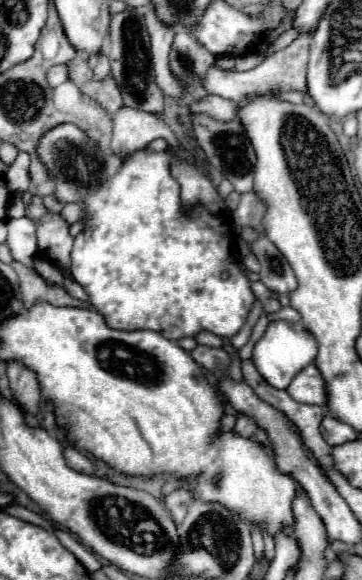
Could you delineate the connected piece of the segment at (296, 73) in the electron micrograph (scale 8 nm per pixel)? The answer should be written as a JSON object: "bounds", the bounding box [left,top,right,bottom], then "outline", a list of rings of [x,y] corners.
{"bounds":[204,32,314,106],"outline":[[[312,32],[298,36],[290,46],[266,56],[254,70],[248,72],[236,72],[236,70],[220,70],[212,66],[206,72],[204,78],[204,88],[210,94],[234,100],[234,102],[246,102],[246,98],[256,98],[256,96],[268,96],[276,92],[288,92],[288,90],[298,90],[306,96],[306,104],[314,106],[314,100],[308,94],[306,88],[306,66],[308,66],[308,48],[310,48]]]}

